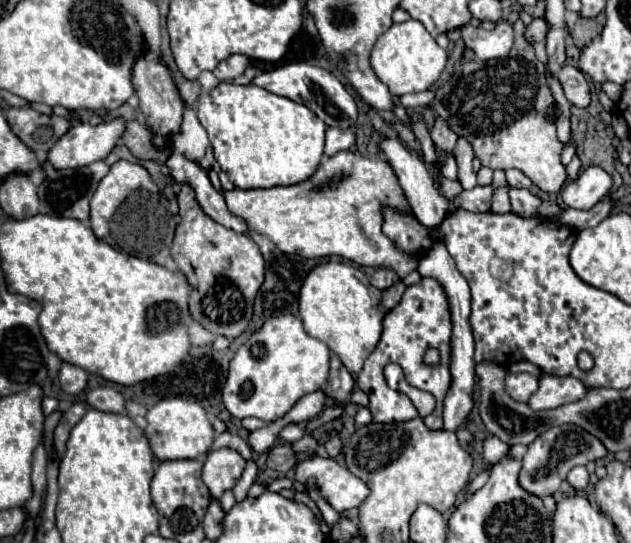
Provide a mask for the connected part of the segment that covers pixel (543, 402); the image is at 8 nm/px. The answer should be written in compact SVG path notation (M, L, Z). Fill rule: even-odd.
M543 375L539 379L539 389L537 393L531 395L529 407L533 411L543 411L543 409L555 409L565 403L579 401L587 393L583 381L575 377L555 377L555 375Z

